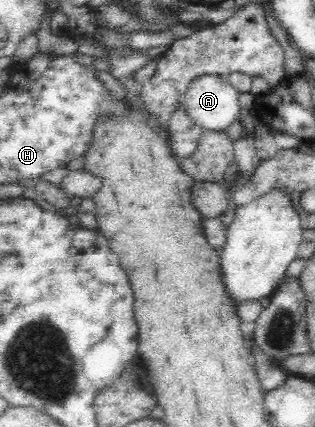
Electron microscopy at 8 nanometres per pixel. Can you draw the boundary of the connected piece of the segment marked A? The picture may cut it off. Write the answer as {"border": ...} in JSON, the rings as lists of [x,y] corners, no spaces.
{"border":[[[203,75],[191,83],[183,104],[196,126],[224,132],[235,121],[240,121],[241,106],[237,94],[226,76]]]}

